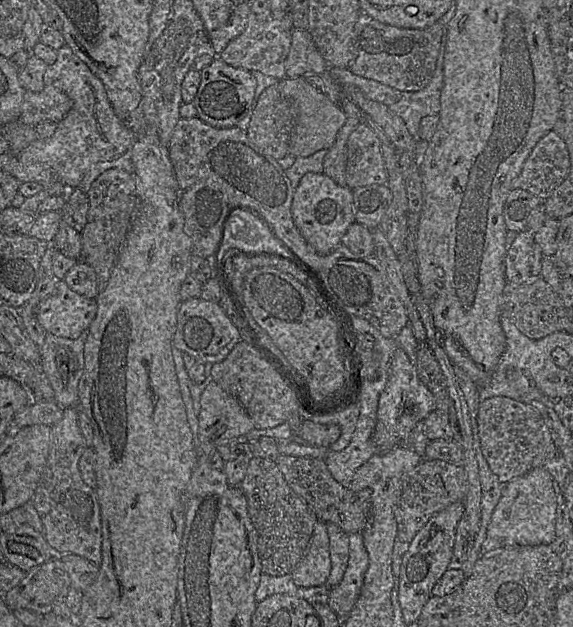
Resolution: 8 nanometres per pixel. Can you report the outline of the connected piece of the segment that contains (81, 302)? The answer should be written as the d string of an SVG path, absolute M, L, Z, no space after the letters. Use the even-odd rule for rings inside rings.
M62 279L56 282L54 292L40 303L37 319L47 333L77 339L88 329L97 308L96 299L72 291Z

